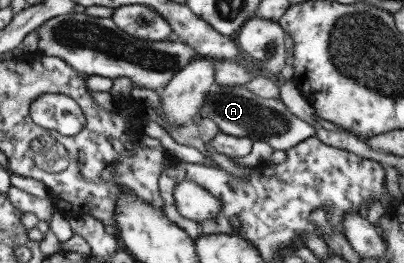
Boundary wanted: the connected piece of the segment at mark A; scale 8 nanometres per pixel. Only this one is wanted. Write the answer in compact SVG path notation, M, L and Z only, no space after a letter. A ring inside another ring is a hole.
M243 85L212 89L200 106L199 116L212 120L217 125L218 133L266 141L274 150L287 151L316 134L316 129L298 115L292 114L280 97L262 98Z

